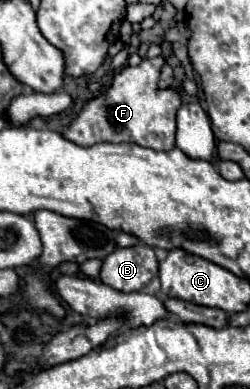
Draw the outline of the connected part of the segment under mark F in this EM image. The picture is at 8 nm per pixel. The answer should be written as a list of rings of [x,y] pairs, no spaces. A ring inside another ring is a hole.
[[[160,55],[154,59],[144,59],[138,67],[120,69],[108,87],[108,91],[84,105],[76,121],[66,129],[66,139],[90,147],[100,141],[108,143],[136,143],[156,151],[170,151],[174,147],[176,133],[176,111],[180,109],[178,89],[158,89],[161,68],[166,63]]]

